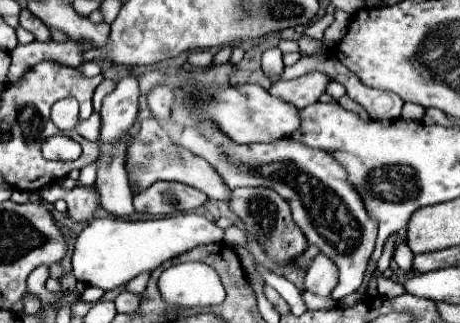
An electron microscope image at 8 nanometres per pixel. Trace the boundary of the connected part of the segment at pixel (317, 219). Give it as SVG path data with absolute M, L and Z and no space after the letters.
M207 121L185 127L179 145L207 159L229 189L269 187L291 203L293 221L303 231L307 241L327 255L339 269L339 283L331 293L335 301L355 293L361 287L367 263L375 249L377 223L367 215L367 209L363 209L363 199L359 199L355 187L351 187L345 167L337 163L331 153L307 147L295 139L251 143L241 147L227 139L223 131L217 131L215 123Z

